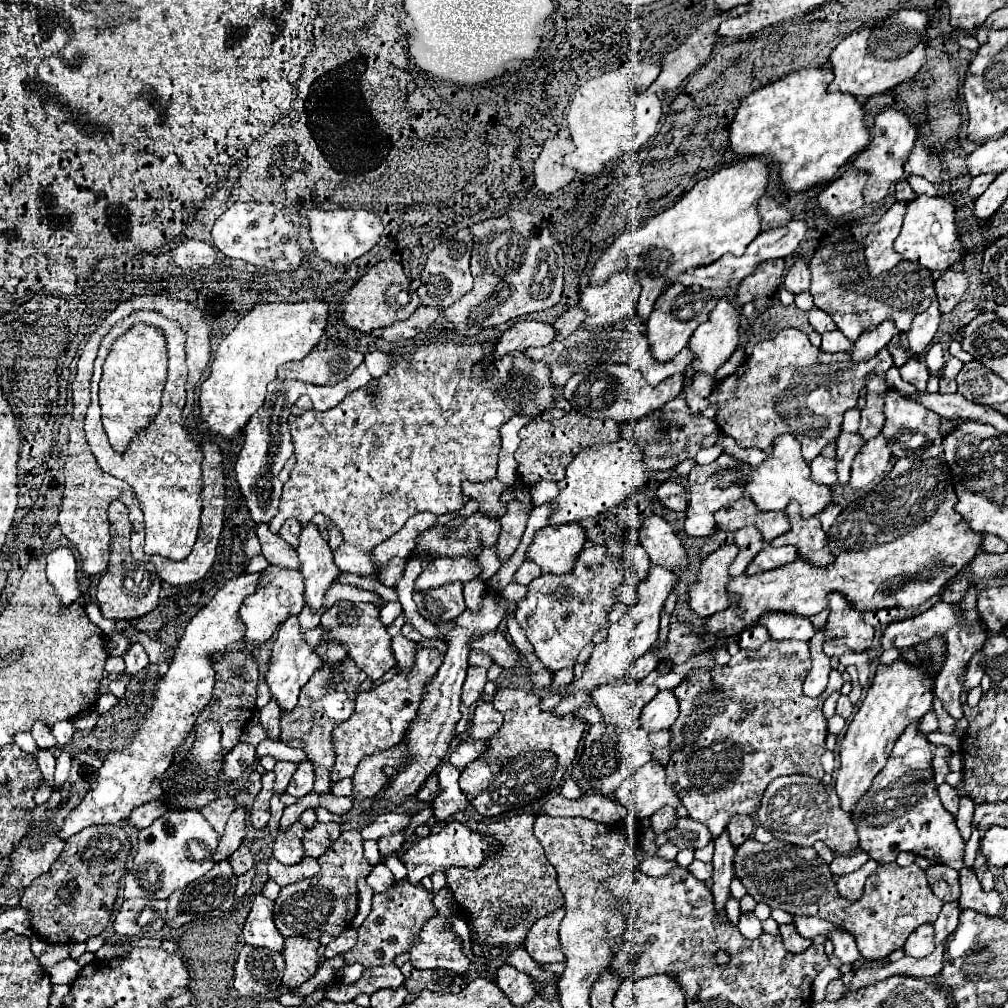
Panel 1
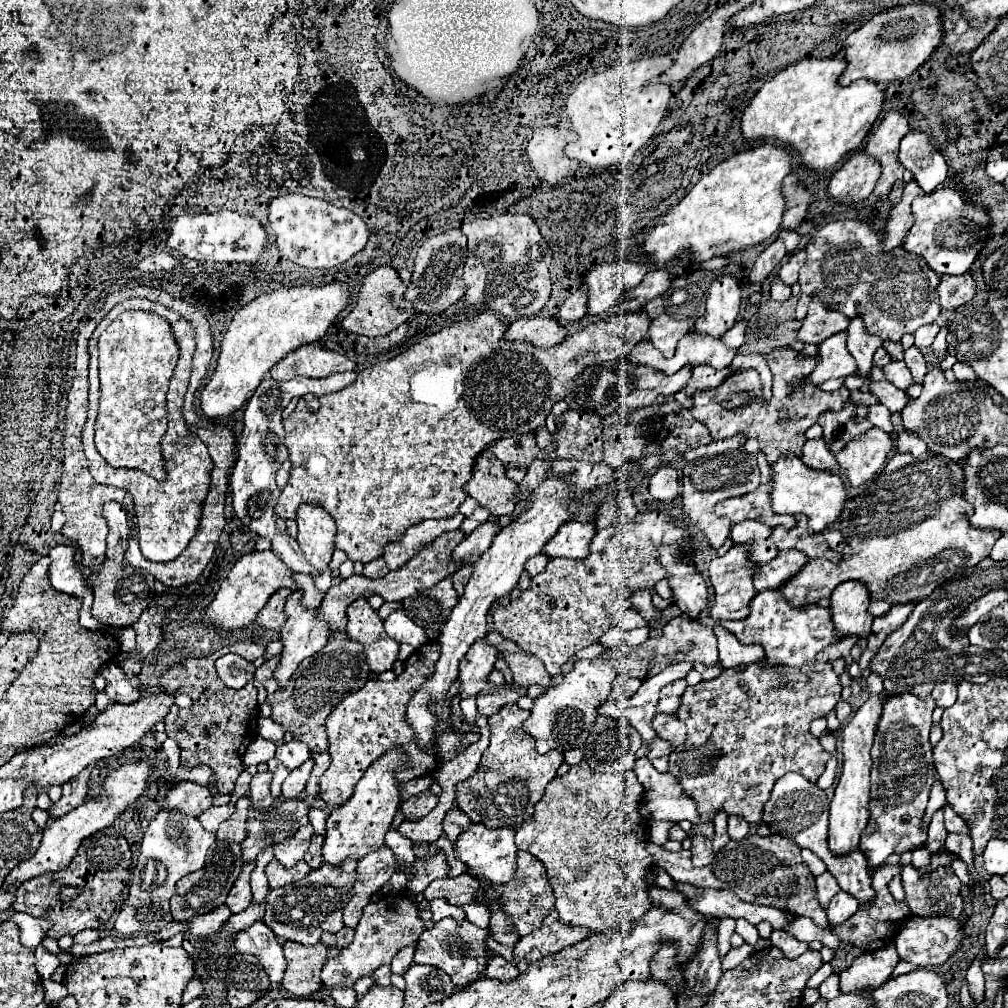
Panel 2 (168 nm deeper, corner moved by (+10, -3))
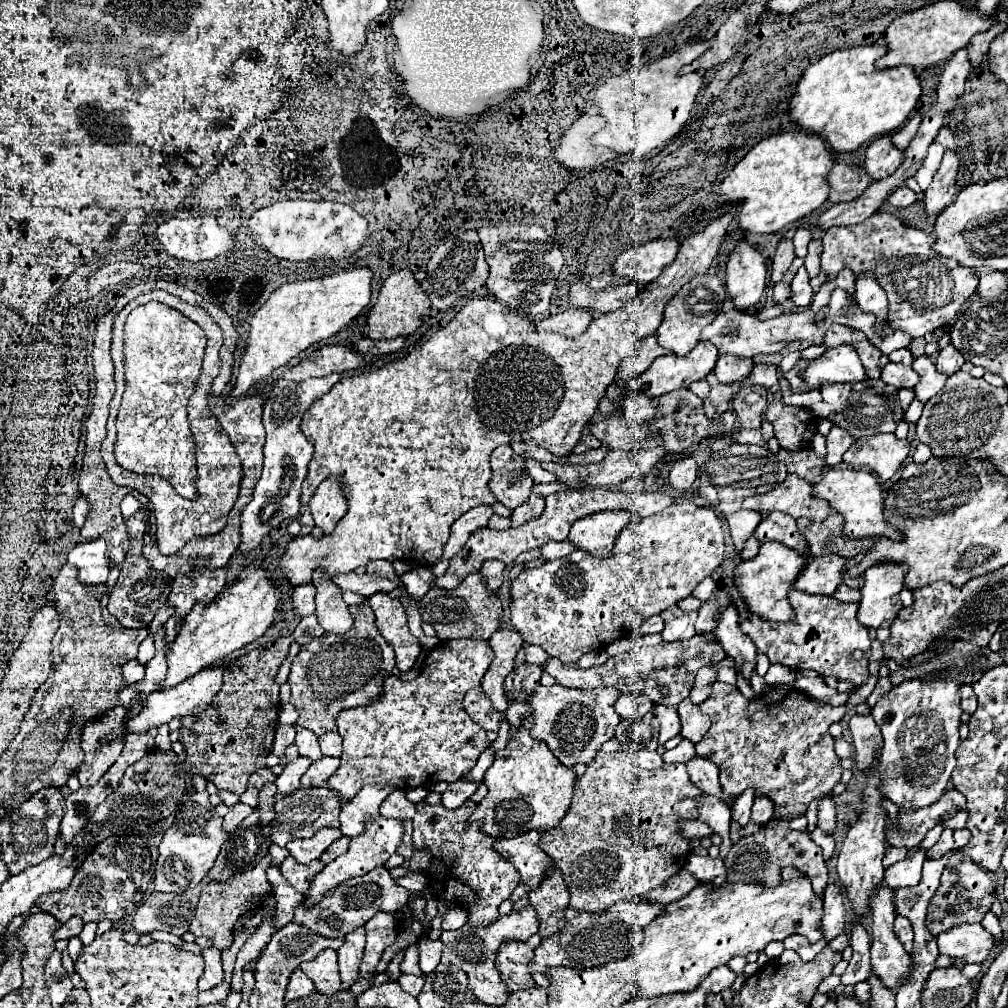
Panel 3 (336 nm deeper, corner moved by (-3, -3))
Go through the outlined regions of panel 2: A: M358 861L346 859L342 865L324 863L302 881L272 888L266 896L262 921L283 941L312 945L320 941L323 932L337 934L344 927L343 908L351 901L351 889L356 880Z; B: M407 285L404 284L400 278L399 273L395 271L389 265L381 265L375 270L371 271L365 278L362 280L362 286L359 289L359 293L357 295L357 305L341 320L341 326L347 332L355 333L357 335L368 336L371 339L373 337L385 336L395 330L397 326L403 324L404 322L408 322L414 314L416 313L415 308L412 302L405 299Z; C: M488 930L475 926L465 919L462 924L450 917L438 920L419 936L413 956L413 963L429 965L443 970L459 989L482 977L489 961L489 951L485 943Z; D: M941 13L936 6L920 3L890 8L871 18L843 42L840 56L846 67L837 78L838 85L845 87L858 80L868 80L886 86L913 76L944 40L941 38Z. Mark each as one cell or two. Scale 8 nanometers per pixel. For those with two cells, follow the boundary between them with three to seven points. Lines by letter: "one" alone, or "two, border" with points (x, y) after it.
A: one
B: one
C: one
D: one

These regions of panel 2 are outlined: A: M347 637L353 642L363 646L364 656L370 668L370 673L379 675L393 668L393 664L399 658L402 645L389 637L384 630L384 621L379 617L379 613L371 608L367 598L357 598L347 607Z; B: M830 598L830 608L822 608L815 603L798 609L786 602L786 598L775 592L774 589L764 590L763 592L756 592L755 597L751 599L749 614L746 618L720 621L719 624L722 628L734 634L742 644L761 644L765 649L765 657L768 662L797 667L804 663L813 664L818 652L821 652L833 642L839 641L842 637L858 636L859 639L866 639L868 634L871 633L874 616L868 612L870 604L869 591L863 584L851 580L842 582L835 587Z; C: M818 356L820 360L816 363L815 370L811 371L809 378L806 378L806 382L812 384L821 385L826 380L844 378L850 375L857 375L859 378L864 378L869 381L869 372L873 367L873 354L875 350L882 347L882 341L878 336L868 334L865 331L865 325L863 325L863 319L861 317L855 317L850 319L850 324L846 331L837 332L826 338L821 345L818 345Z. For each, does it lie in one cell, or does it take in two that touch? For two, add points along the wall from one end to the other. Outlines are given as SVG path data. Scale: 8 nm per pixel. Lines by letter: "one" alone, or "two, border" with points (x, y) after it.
A: one
B: two, border (830, 608), (833, 631), (842, 636)
C: two, border (846, 331), (846, 347), (854, 359), (856, 374)

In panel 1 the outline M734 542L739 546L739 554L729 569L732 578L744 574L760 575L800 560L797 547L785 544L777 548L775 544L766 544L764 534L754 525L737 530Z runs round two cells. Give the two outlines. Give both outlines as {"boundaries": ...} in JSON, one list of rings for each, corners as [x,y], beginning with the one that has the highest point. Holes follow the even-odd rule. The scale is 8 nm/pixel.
{"boundaries":[[[[747,525],[741,527],[739,531],[737,530],[734,542],[739,546],[739,554],[737,554],[729,569],[732,578],[746,574],[750,563],[766,546],[764,534],[754,525]]],[[[766,544],[765,548],[756,555],[747,569],[747,575],[760,575],[764,572],[777,570],[778,567],[800,560],[798,548],[794,545],[786,545],[777,548],[774,544]]]]}

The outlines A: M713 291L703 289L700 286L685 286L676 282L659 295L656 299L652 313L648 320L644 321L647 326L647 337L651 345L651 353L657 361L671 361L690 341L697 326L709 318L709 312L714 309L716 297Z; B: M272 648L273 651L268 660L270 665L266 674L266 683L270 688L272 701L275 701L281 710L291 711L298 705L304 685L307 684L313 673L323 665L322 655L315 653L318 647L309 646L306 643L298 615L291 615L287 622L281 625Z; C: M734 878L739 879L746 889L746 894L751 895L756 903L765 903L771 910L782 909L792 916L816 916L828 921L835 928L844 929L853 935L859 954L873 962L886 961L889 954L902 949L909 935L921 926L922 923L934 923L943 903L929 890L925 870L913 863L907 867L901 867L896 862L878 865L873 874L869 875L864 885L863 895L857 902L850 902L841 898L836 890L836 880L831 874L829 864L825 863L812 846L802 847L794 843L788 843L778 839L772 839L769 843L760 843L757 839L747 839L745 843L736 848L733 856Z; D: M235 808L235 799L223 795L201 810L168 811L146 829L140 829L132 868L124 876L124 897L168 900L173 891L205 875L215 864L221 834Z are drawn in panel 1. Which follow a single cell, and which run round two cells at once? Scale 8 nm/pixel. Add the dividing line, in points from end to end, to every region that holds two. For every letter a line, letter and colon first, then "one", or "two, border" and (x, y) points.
A: one
B: one
C: one
D: two, border (200, 810), (200, 814), (220, 834)

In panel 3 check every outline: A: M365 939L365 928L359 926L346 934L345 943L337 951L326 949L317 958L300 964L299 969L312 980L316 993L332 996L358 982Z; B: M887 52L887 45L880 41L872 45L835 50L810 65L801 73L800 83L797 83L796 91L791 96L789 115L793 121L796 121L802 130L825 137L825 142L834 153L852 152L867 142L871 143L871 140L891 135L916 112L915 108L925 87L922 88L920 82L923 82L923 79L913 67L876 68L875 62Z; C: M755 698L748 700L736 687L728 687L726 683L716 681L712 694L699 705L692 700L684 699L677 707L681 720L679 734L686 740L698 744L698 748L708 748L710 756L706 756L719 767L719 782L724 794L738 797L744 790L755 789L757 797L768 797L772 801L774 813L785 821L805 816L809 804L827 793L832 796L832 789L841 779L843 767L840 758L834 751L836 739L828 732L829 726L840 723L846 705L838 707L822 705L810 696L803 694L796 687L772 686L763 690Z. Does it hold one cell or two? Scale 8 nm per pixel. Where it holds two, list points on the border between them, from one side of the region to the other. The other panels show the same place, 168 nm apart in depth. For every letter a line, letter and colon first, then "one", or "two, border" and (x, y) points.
A: two, border (337, 951), (339, 987), (341, 989)
B: one
C: two, border (699, 705), (699, 709), (710, 720), (709, 727), (701, 737), (700, 742)

